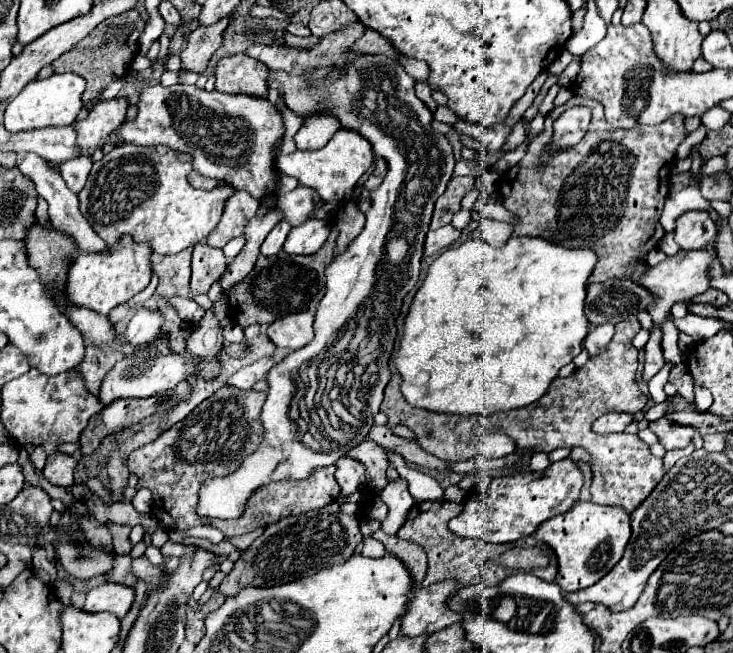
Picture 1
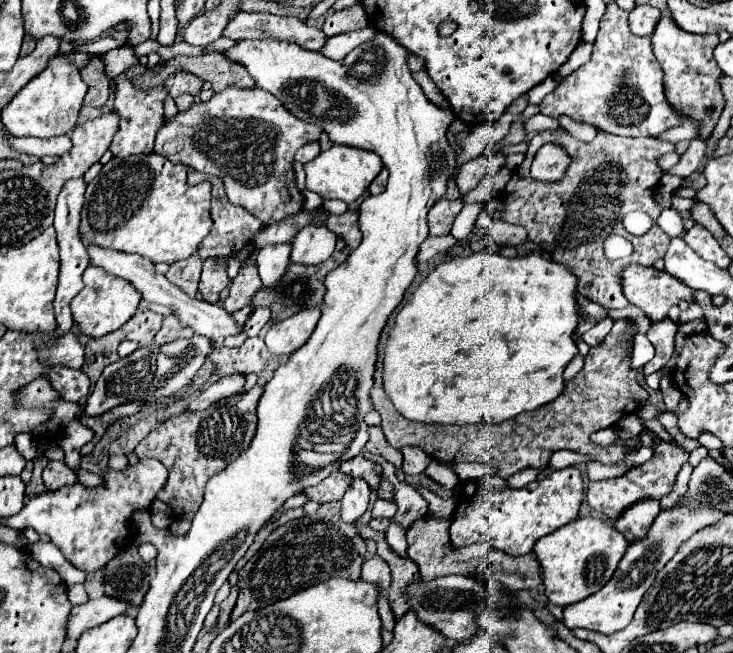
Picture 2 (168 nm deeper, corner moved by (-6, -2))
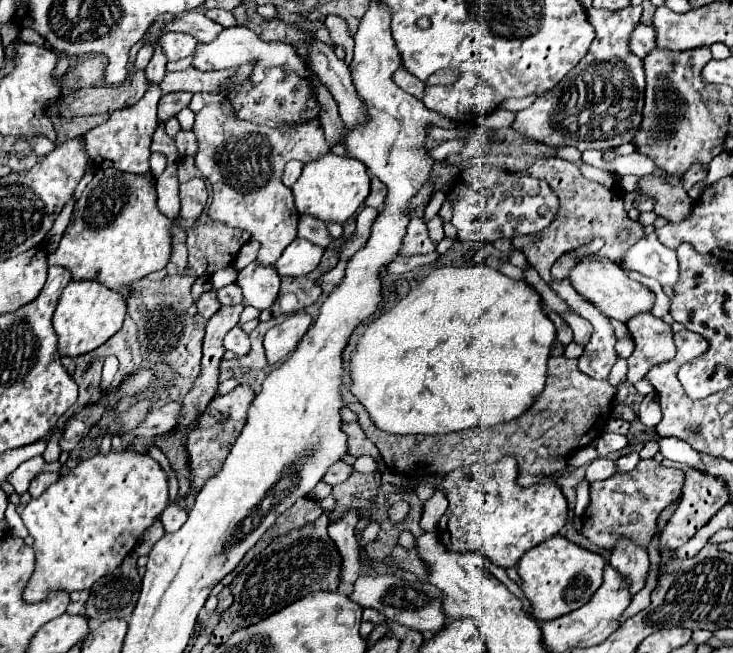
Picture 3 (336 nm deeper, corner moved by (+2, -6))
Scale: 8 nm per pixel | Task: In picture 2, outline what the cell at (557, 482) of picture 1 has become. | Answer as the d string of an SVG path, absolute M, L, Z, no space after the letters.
M565 467L561 471L551 471L547 477L537 479L523 489L509 489L507 483L499 475L491 475L491 477L485 477L481 481L481 485L477 481L477 493L475 493L475 481L469 481L469 483L465 483L461 501L453 513L451 527L449 527L449 539L451 539L453 547L465 547L471 543L489 543L495 549L505 551L509 555L525 555L533 549L533 545L539 537L549 535L555 529L573 521L579 513L581 501L583 501L583 479L581 479L581 471L577 467Z

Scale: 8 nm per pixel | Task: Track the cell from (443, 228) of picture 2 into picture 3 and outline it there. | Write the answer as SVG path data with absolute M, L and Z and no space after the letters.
M415 217L407 225L407 233L403 239L403 247L399 249L399 255L419 255L419 253L431 253L435 251L435 243L427 235L427 223L421 217Z

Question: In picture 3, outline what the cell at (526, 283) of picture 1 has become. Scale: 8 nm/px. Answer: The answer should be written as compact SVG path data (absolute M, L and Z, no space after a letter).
M443 267L435 269L419 287L415 287L407 297L403 297L391 311L377 317L367 331L357 341L351 363L349 363L349 391L357 397L357 401L367 409L371 421L385 433L391 435L447 435L479 425L497 425L505 421L513 421L521 417L535 401L535 397L545 387L545 373L547 373L547 359L551 351L551 343L555 341L555 325L547 319L541 311L541 297L533 291L525 281L513 281L491 267Z

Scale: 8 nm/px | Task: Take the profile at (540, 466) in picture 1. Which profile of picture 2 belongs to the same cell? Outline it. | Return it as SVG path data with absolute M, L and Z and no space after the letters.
M560 450L551 456L549 467L552 470L560 470L579 463L583 463L583 455L570 450Z

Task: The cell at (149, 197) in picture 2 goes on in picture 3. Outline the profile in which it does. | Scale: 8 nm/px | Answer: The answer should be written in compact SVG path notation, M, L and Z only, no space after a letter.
M99 169L89 185L85 187L81 199L77 201L71 217L71 225L67 227L57 251L49 255L49 265L59 265L71 271L73 281L99 281L107 289L121 291L123 287L131 285L137 279L147 277L153 271L163 269L169 263L169 253L171 253L171 227L181 225L183 229L189 229L195 225L199 219L205 203L207 203L207 189L203 179L191 179L181 185L181 217L179 219L167 219L165 215L159 213L157 205L157 193L155 193L155 183L147 181L137 175L123 173L119 169Z

